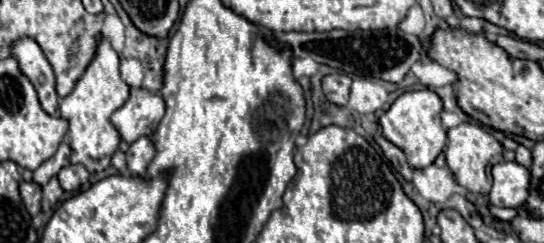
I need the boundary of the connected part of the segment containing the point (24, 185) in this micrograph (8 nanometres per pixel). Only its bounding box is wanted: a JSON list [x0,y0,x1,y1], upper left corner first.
[20,181,42,217]

